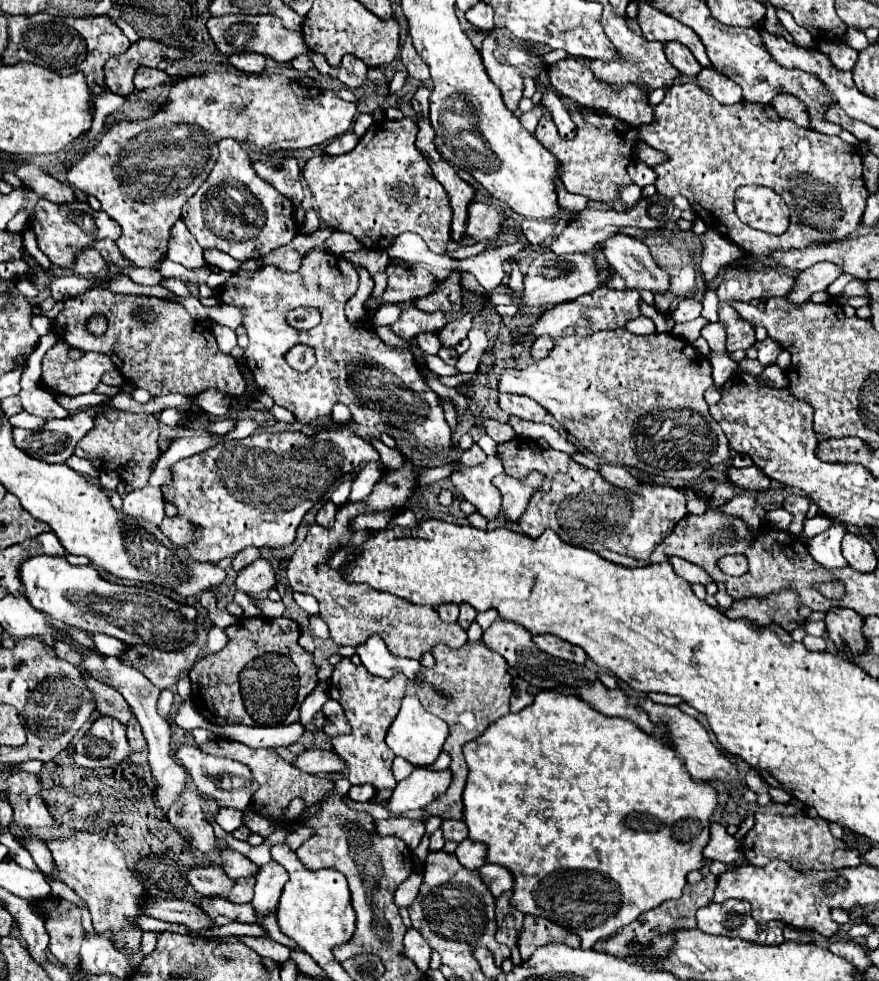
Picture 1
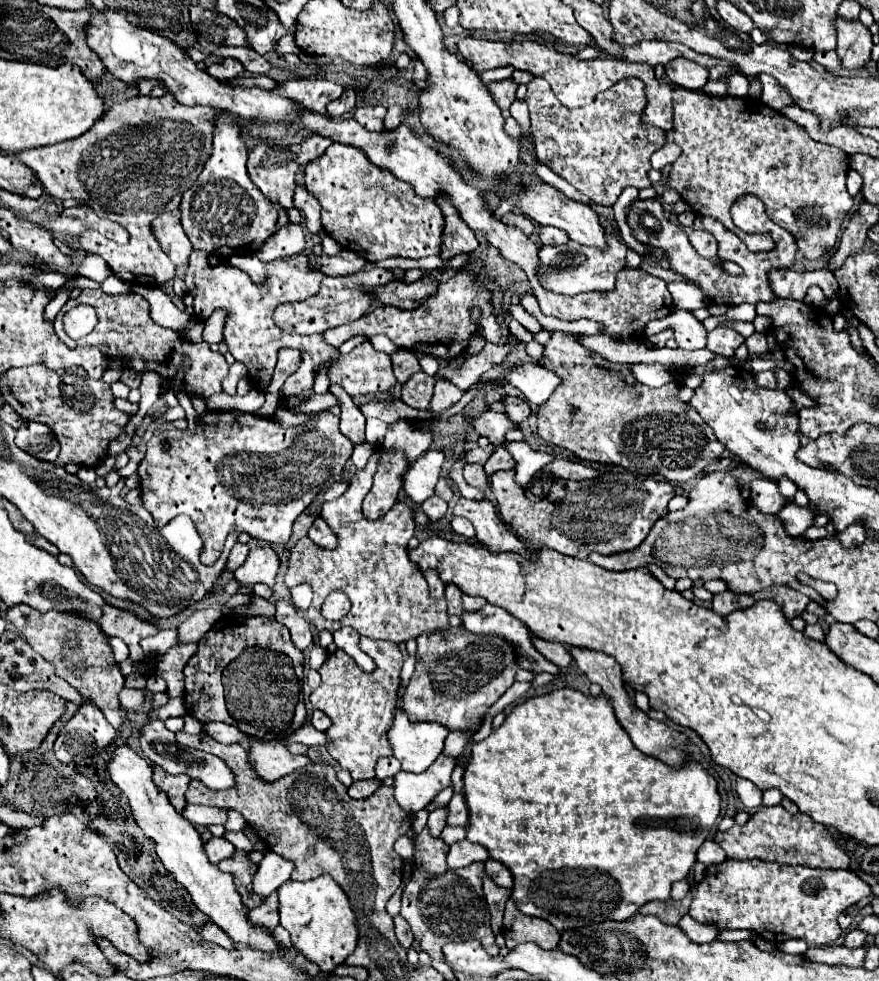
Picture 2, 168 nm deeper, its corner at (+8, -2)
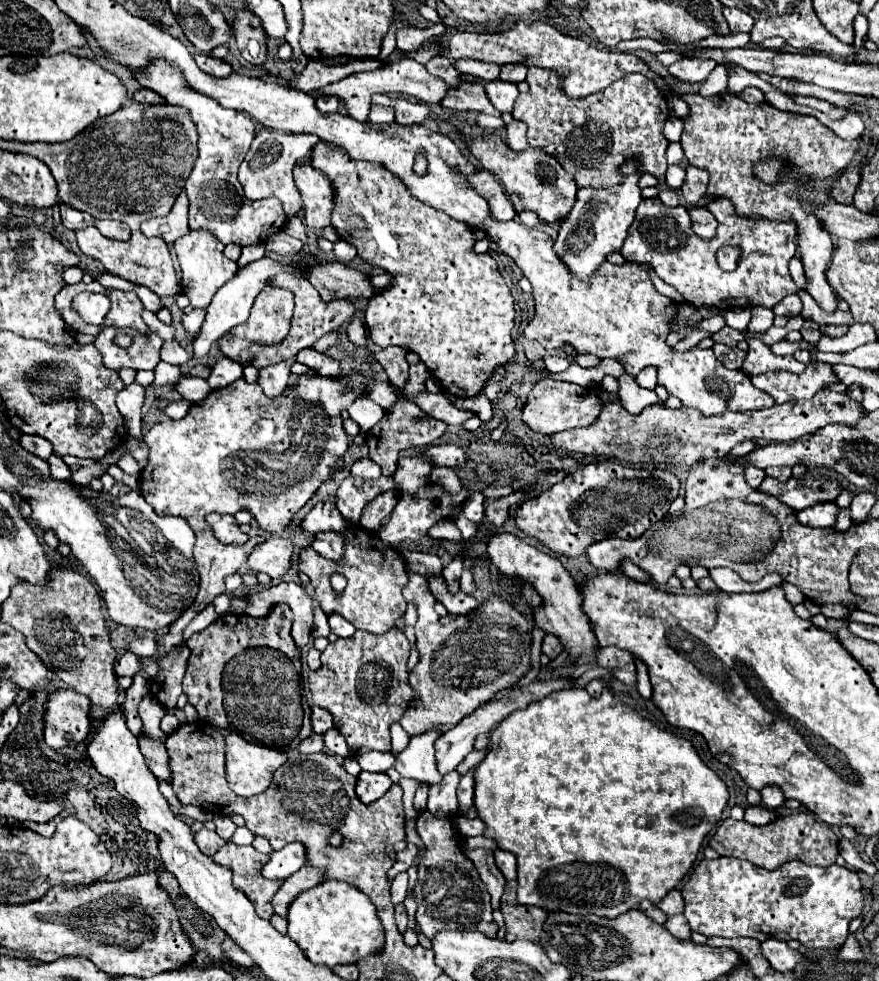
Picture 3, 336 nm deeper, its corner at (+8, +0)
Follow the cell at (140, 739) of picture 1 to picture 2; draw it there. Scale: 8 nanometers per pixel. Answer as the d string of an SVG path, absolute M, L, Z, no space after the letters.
M13 606L7 610L7 620L15 626L19 634L25 636L29 646L51 662L59 674L59 678L67 680L85 700L93 700L101 712L105 714L107 722L115 730L121 730L121 704L119 692L123 688L123 674L119 672L119 664L113 658L113 650L107 644L107 636L95 622L87 622L87 618L79 618L79 614L61 614L57 610L39 612L31 606Z

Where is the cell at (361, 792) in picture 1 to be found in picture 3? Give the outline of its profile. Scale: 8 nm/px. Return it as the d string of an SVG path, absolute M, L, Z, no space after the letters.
M361 772L357 776L357 796L363 802L375 802L383 796L383 792L387 792L387 788L391 786L391 778L387 774L371 774L371 772Z

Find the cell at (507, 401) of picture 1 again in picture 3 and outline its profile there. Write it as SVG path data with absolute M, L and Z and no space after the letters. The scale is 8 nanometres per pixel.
M539 380L525 406L523 406L523 422L541 434L555 434L555 432L565 432L575 426L587 426L593 424L599 416L599 400L595 398L593 388L583 388L577 384L567 384L567 382L555 382L555 380Z

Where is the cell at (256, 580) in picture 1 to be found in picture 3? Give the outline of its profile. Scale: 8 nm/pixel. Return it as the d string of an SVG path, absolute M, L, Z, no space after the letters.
M269 538L263 544L257 544L247 560L251 572L265 572L271 578L281 578L291 562L289 556L293 552L293 544L285 538Z

